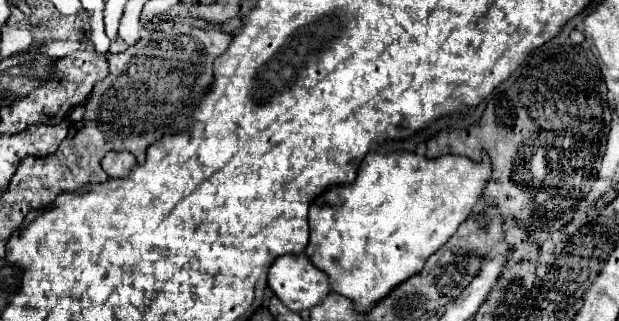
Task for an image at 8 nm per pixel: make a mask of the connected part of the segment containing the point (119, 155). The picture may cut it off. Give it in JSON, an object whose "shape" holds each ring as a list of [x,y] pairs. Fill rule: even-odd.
{"shape":[[[108,152],[102,160],[102,168],[110,178],[126,176],[134,164],[136,164],[136,158],[130,152]]]}

